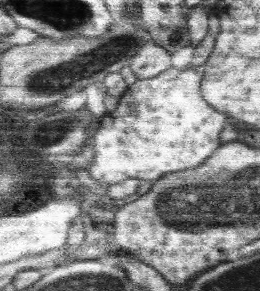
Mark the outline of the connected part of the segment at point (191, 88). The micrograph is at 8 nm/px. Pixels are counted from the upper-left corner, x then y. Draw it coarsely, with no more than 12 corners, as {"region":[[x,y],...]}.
{"region":[[205,65],[135,80],[93,136],[91,179],[201,165],[227,113]]}

